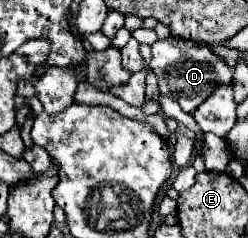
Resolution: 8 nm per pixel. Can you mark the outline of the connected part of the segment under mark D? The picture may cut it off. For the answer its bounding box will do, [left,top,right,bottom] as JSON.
[150,36,232,112]

